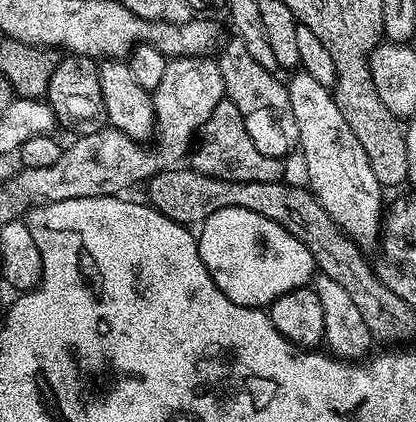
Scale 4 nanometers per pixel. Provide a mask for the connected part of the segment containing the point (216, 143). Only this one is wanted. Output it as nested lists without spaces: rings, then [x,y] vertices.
[[[224,98],[209,114],[209,118],[198,133],[197,139],[203,148],[193,148],[189,156],[190,167],[201,174],[209,174],[213,178],[221,178],[229,182],[280,182],[284,179],[284,161],[277,157],[261,154],[246,130],[244,114],[230,98]]]

